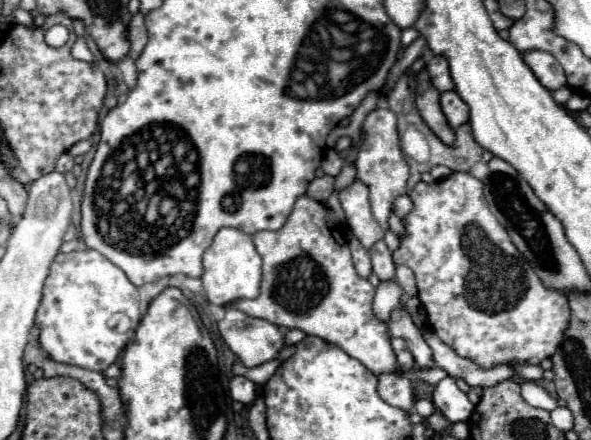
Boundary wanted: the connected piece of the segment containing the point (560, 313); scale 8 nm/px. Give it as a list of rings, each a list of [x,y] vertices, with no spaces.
[[[452,173],[438,183],[428,185],[420,181],[410,193],[410,199],[414,201],[414,209],[404,219],[408,237],[400,241],[400,249],[392,257],[396,265],[406,265],[416,273],[418,297],[432,331],[458,355],[472,359],[482,369],[522,363],[540,365],[542,359],[554,355],[570,323],[568,299],[558,291],[546,289],[528,267],[506,229],[488,209],[482,181],[468,173]]]

